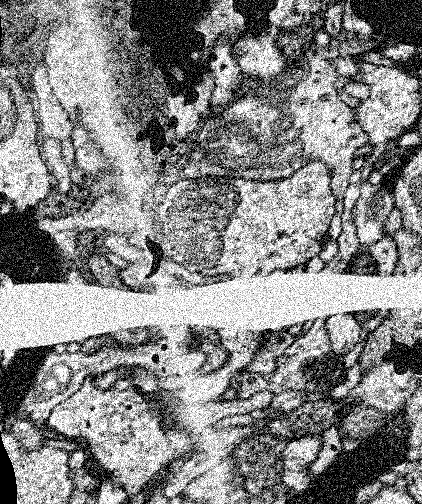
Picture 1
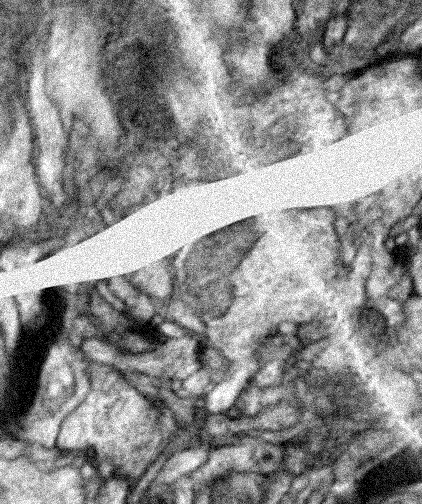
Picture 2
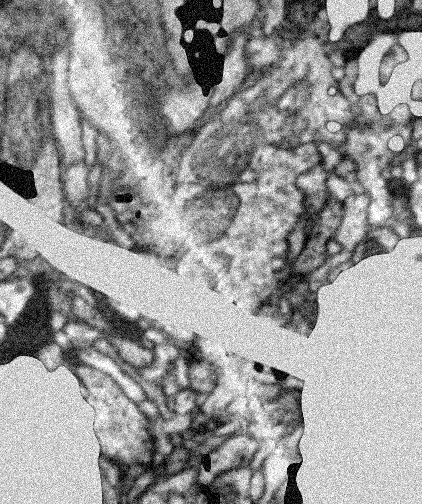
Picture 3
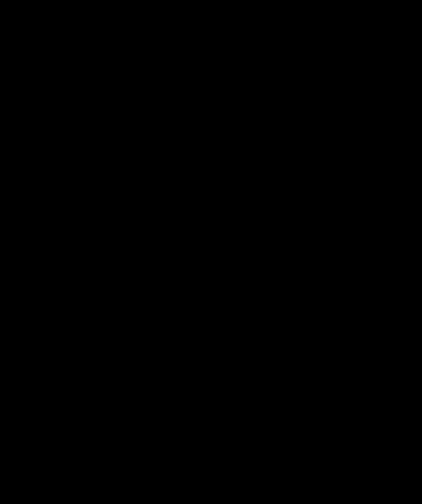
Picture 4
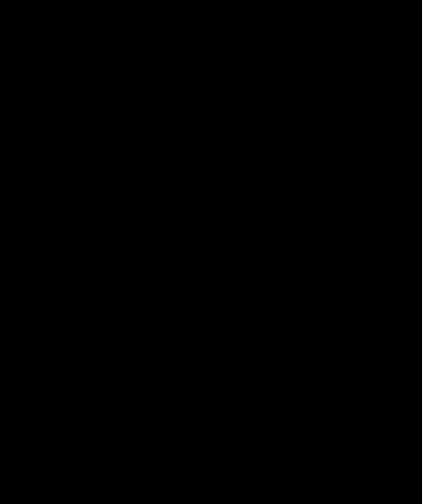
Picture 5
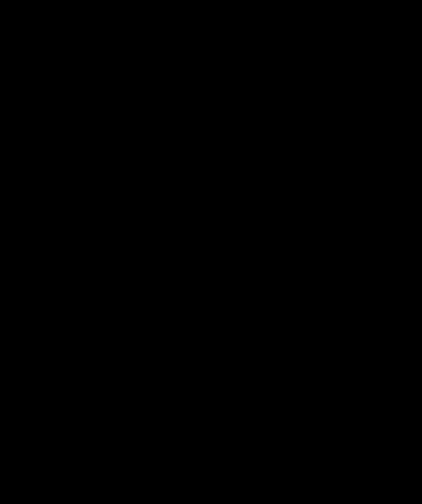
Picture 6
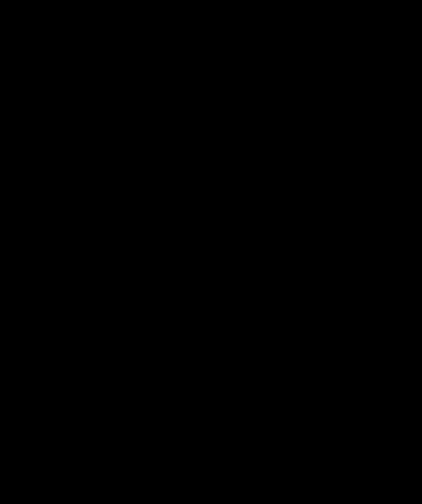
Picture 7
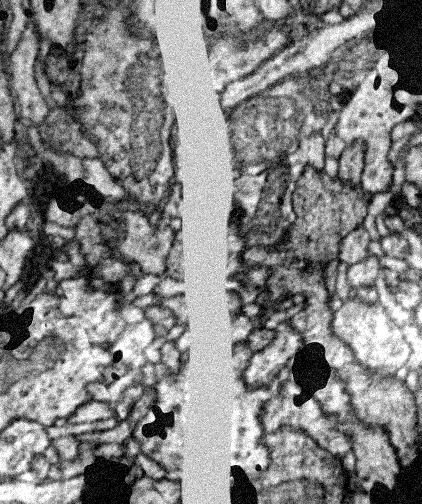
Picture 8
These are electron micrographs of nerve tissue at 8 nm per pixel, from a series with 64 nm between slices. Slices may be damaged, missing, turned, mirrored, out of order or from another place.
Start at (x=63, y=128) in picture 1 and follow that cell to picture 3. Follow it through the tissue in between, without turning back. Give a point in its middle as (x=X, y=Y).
(x=67, y=125)

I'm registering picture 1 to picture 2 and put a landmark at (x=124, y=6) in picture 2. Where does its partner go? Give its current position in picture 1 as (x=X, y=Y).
(x=118, y=1)

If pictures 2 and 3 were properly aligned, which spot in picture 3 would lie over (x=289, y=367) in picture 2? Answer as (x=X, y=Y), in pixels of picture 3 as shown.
(x=285, y=301)

